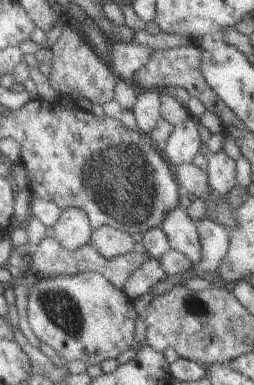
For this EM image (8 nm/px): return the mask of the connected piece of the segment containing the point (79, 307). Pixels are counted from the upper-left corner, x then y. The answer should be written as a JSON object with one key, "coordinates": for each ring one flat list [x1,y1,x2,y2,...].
{"coordinates":[[95,272,41,277,28,289,25,313,31,333,40,343,51,347,63,363,79,359,87,366,99,365,105,359,115,359,121,351,129,349,134,343,133,327,137,313,133,309,132,300,123,293,122,289,113,287,105,277]]}

